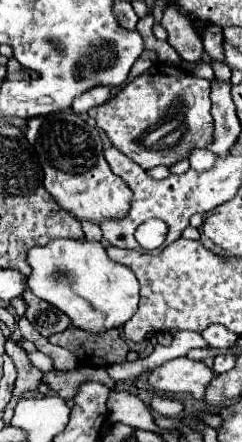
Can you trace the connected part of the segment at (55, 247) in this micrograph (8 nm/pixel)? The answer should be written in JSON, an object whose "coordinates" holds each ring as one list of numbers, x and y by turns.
{"coordinates":[[57,239,45,247,33,247,29,251,29,265,33,269,29,289,61,309,83,331,103,333,121,327,137,311,139,283,129,267,107,257,103,243]]}

